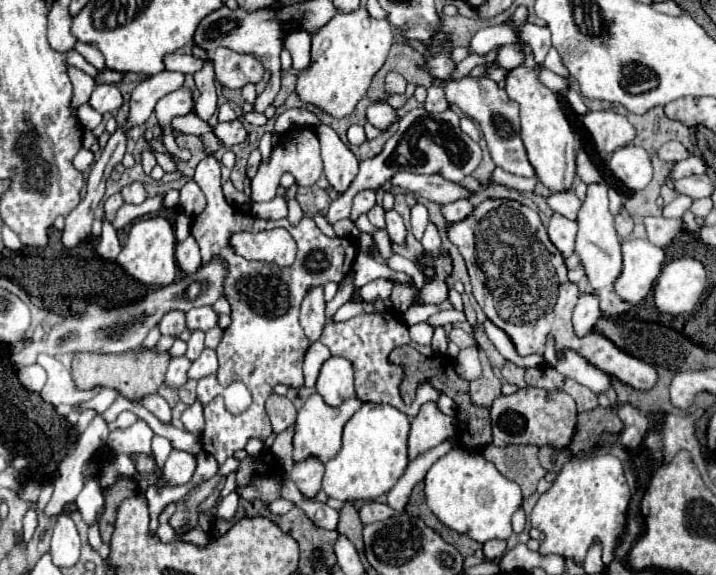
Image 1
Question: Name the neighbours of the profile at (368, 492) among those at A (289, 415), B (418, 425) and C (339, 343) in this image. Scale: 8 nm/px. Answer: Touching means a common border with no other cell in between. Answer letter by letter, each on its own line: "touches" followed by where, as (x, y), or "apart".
A: apart
B: touches (407, 441)
C: touches (391, 405)

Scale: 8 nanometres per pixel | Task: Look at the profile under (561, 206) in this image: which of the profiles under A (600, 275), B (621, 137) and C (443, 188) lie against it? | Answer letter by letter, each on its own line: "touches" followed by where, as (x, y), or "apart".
A: touches (578, 209)
B: apart
C: apart

